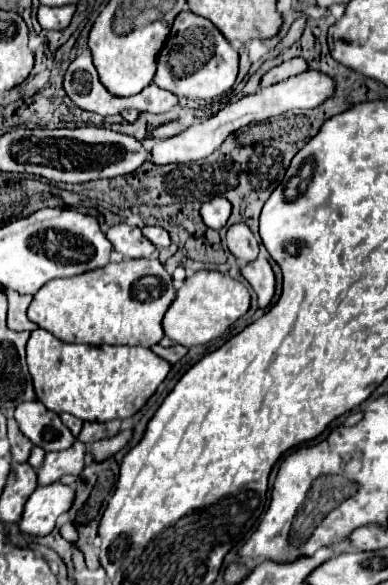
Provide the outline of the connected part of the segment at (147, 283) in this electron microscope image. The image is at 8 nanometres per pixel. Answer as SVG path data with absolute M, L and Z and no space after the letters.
M112 250L110 261L104 268L44 284L34 294L28 318L62 342L70 344L140 345L150 348L164 336L162 316L174 296L176 290L172 288L172 278L158 260L128 260Z

